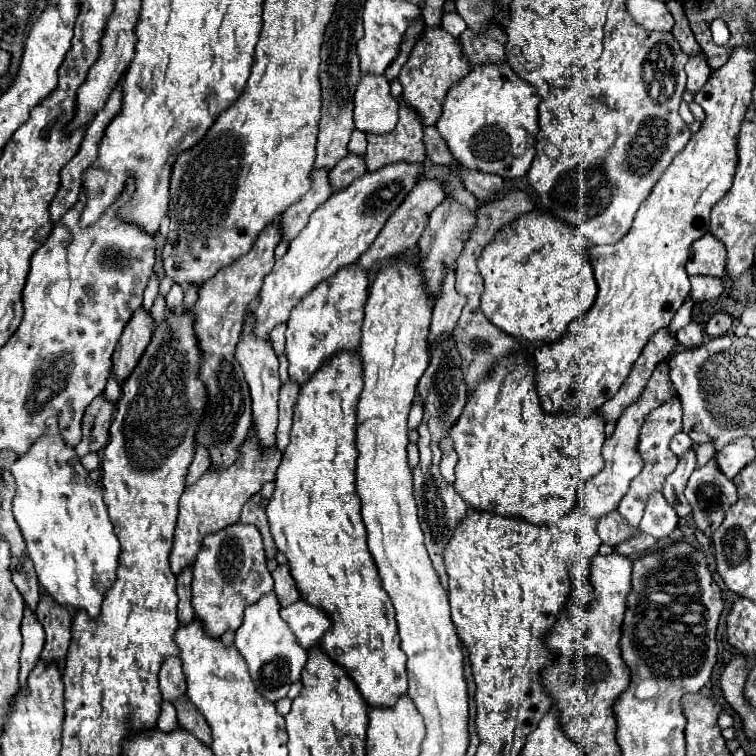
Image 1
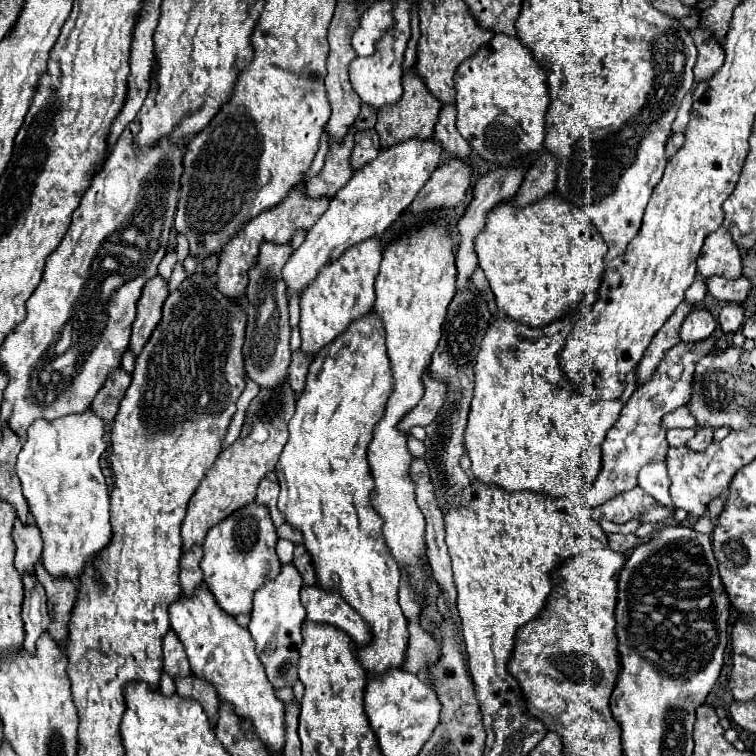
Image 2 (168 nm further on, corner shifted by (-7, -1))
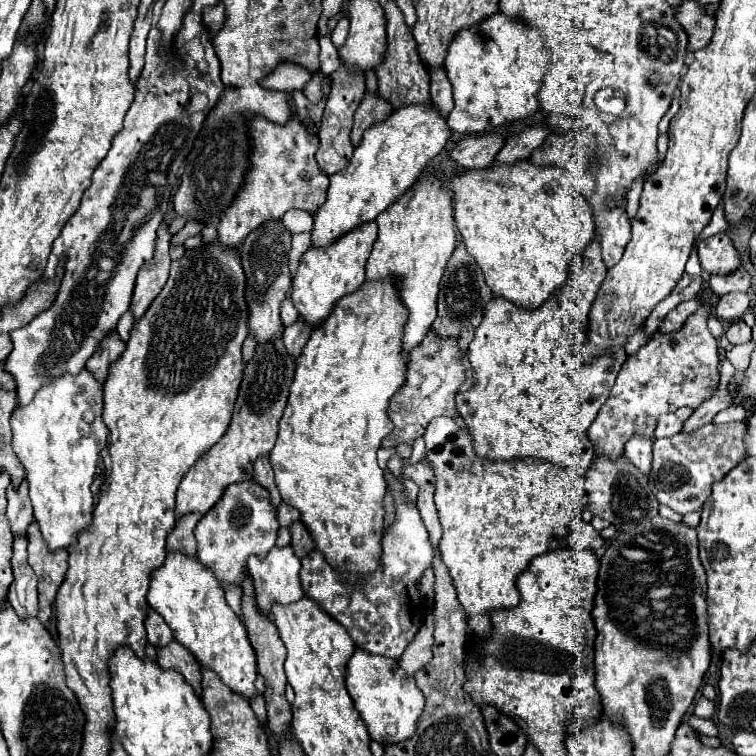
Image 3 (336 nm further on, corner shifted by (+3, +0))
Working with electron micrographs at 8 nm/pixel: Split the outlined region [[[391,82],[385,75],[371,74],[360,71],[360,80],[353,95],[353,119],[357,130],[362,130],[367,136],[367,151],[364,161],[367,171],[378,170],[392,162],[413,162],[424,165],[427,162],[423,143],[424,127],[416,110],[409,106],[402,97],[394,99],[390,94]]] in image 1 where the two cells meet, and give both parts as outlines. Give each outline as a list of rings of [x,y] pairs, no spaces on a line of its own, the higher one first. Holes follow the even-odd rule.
[[[360,71],[353,95],[353,119],[357,130],[386,134],[394,130],[399,117],[399,104],[390,94],[391,82],[385,75]]]
[[[402,97],[397,98],[399,117],[394,130],[386,134],[366,133],[367,151],[364,161],[367,171],[378,170],[392,162],[413,162],[424,165],[427,162],[423,143],[424,127],[416,110]]]

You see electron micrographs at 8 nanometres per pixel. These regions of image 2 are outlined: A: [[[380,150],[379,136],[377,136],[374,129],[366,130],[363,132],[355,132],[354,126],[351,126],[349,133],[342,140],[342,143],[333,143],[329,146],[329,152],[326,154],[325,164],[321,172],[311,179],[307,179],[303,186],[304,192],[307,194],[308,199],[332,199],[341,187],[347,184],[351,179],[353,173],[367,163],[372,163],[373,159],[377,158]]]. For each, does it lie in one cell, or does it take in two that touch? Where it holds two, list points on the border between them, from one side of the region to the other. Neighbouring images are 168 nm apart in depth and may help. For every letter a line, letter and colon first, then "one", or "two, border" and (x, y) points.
A: two, border (356, 132), (353, 135), (353, 146), (349, 156), (349, 163), (353, 172)

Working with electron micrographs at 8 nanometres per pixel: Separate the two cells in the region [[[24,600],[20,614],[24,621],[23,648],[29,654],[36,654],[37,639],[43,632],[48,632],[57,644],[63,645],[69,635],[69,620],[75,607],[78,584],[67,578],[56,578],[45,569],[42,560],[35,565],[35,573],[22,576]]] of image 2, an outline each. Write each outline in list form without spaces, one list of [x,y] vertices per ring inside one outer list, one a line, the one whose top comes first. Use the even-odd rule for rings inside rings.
[[[42,560],[35,565],[37,581],[41,583],[46,592],[47,610],[49,612],[50,624],[48,628],[49,636],[57,644],[63,645],[69,635],[69,620],[75,607],[78,584],[72,583],[67,578],[56,578],[45,569]]]
[[[28,573],[22,576],[24,600],[20,614],[24,621],[23,648],[29,654],[36,654],[37,639],[48,632],[50,618],[47,610],[46,592],[36,576]]]

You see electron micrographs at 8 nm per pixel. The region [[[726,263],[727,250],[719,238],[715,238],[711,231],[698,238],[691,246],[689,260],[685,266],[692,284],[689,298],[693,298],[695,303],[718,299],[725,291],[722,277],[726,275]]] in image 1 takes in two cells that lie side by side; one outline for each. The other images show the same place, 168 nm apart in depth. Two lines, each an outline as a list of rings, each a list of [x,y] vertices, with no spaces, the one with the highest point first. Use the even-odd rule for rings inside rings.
[[[708,231],[692,244],[685,270],[689,276],[715,276],[722,279],[726,275],[726,263],[726,247]]]
[[[689,276],[690,289],[689,298],[693,298],[695,303],[701,301],[708,301],[711,299],[718,299],[725,291],[723,280],[715,276]]]

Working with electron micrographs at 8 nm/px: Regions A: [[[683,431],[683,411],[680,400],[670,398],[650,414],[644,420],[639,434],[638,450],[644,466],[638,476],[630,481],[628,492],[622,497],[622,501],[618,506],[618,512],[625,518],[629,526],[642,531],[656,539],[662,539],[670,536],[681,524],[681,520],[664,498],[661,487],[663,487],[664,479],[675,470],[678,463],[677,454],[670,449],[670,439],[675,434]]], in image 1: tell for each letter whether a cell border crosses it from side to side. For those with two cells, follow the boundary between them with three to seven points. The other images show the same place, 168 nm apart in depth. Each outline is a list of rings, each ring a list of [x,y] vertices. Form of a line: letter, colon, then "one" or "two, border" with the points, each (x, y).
A: two, border (660, 491), (654, 490), (647, 497), (638, 529)

